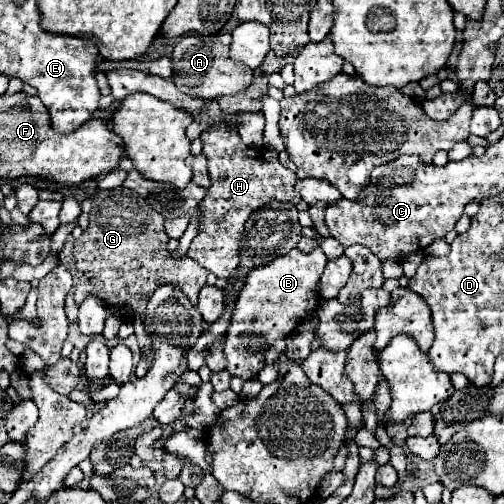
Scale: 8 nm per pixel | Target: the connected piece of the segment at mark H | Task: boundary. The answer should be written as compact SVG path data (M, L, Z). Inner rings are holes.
M224 126L208 128L202 132L202 154L208 160L208 174L212 186L208 188L200 210L200 234L192 240L188 256L194 258L202 268L216 274L216 278L228 278L238 266L238 250L242 228L250 214L274 200L298 204L302 198L294 194L296 174L284 168L278 162L276 152L268 152L266 148L250 148L246 146L238 132L226 130Z

